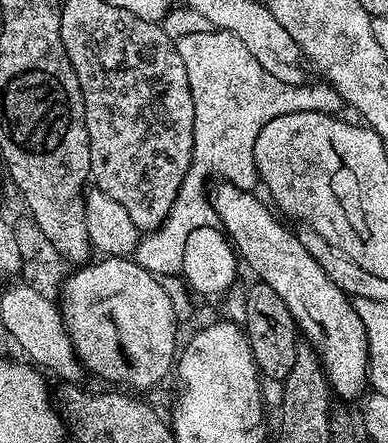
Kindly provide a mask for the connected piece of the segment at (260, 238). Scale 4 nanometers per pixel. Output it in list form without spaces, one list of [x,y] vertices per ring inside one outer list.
[[[226,183],[216,186],[215,193],[210,194],[211,205],[215,208],[218,224],[234,246],[242,264],[247,264],[259,276],[256,278],[262,284],[273,287],[273,291],[285,299],[285,307],[289,307],[298,332],[323,364],[323,374],[327,377],[332,394],[336,398],[362,398],[363,388],[367,389],[369,385],[369,347],[365,326],[361,316],[357,315],[354,300],[343,293],[341,287],[337,287],[337,283],[325,275],[325,271],[321,271],[321,263],[317,263],[317,259],[305,251],[298,232],[290,233],[282,225],[284,222],[254,197],[254,192]]]

